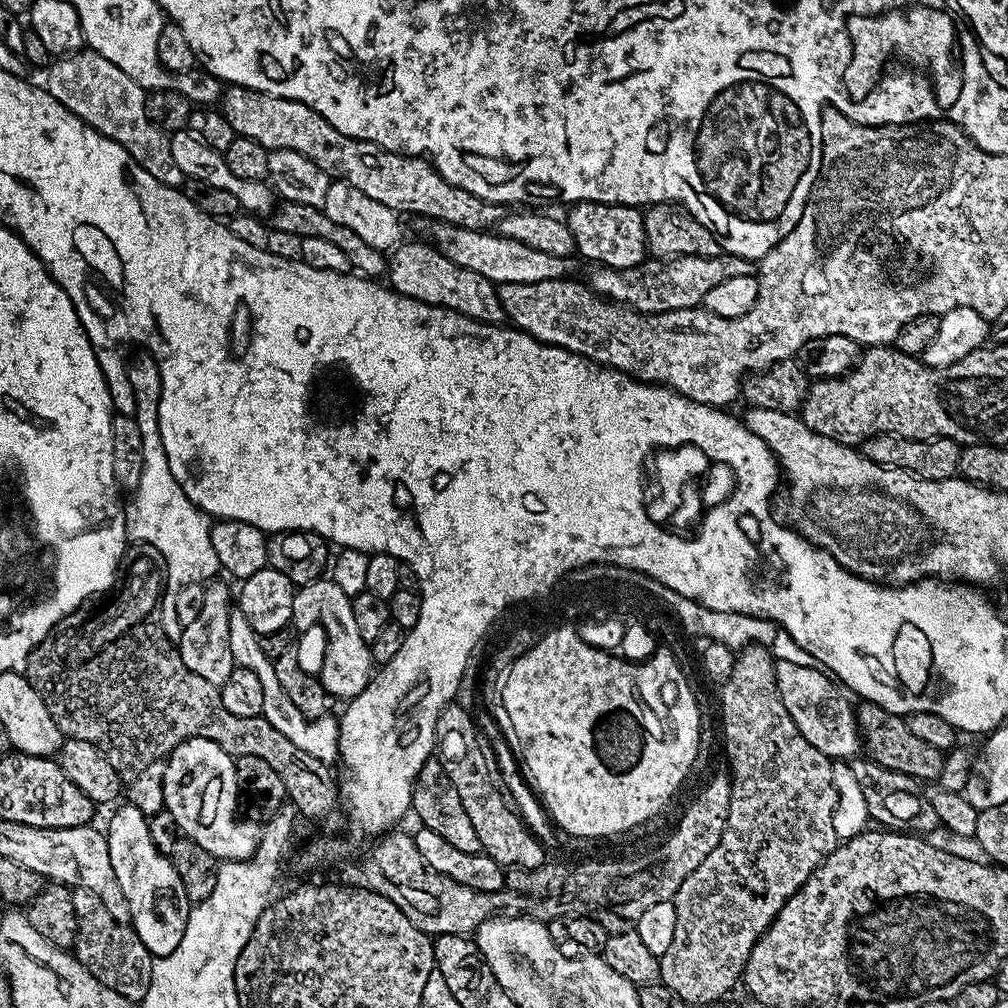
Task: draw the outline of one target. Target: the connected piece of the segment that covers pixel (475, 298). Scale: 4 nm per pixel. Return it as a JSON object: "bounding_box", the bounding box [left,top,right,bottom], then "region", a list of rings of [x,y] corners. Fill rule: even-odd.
{"bounding_box":[386,242,485,320],"region":[[[404,242],[391,253],[386,264],[386,280],[392,291],[420,300],[423,304],[439,304],[442,308],[460,312],[475,320],[484,320],[485,277],[469,269],[460,268],[450,258],[444,257],[431,243],[425,243]]]}

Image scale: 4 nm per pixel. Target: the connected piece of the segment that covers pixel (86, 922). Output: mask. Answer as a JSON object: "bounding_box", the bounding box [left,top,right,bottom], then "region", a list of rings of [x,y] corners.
{"bounding_box":[72,888,154,1002],"region":[[[85,888],[72,889],[74,898],[74,914],[78,922],[76,931],[76,942],[74,945],[74,955],[102,986],[110,986],[110,990],[116,990],[122,994],[123,998],[128,998],[137,1002],[142,1002],[146,998],[146,990],[150,986],[150,974],[152,973],[152,961],[154,959],[151,952],[146,950],[146,946],[138,938],[138,934],[129,925],[118,922],[110,915],[110,910],[102,906],[102,898]]]}

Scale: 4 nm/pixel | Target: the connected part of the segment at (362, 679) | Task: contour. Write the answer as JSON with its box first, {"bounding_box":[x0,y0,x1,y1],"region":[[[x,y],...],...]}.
{"bounding_box":[292,578,374,701],"region":[[[321,578],[315,580],[313,584],[296,588],[292,624],[295,627],[312,628],[316,623],[320,623],[328,635],[328,645],[324,648],[324,661],[318,669],[322,686],[328,695],[337,701],[352,700],[358,694],[362,694],[362,690],[366,690],[366,686],[372,681],[374,675],[372,649],[358,632],[351,599],[331,578]]]}

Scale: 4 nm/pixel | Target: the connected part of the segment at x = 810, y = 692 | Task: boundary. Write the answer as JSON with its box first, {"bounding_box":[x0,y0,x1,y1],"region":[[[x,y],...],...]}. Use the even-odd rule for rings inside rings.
{"bounding_box":[776,658,862,762],"region":[[[782,658],[776,660],[776,681],[778,682],[778,694],[782,698],[782,706],[786,706],[790,718],[794,718],[798,730],[802,730],[802,738],[806,738],[810,746],[822,750],[822,754],[826,754],[833,761],[848,762],[862,748],[853,701],[847,700],[849,697],[842,691],[841,685],[823,667],[808,664],[799,664],[796,660],[782,660]]]}

